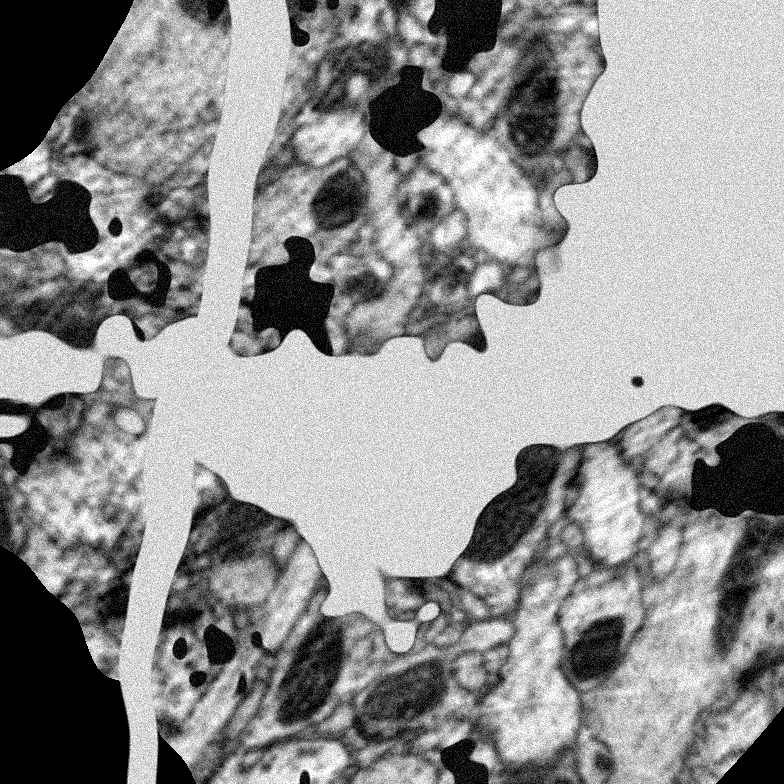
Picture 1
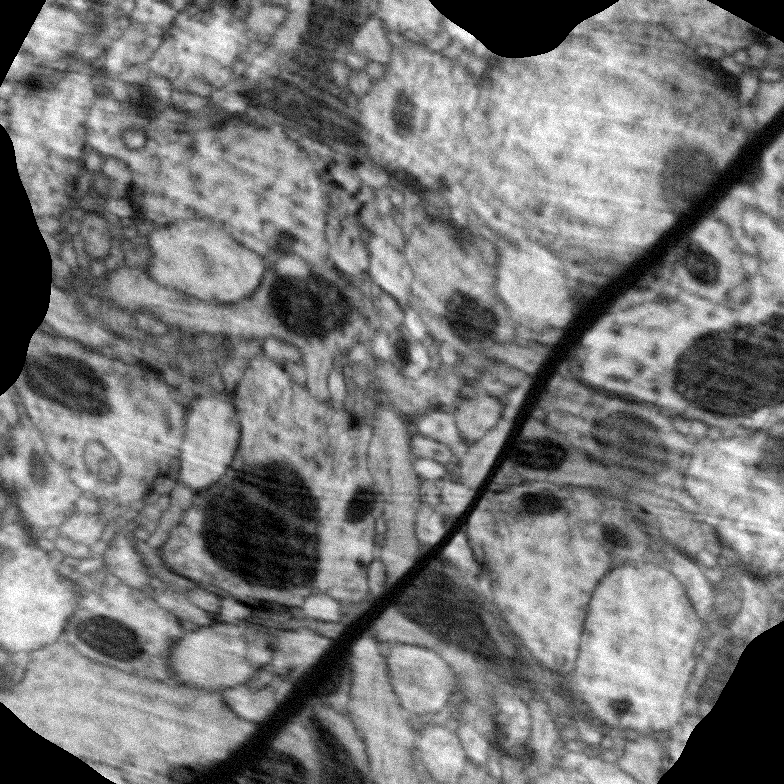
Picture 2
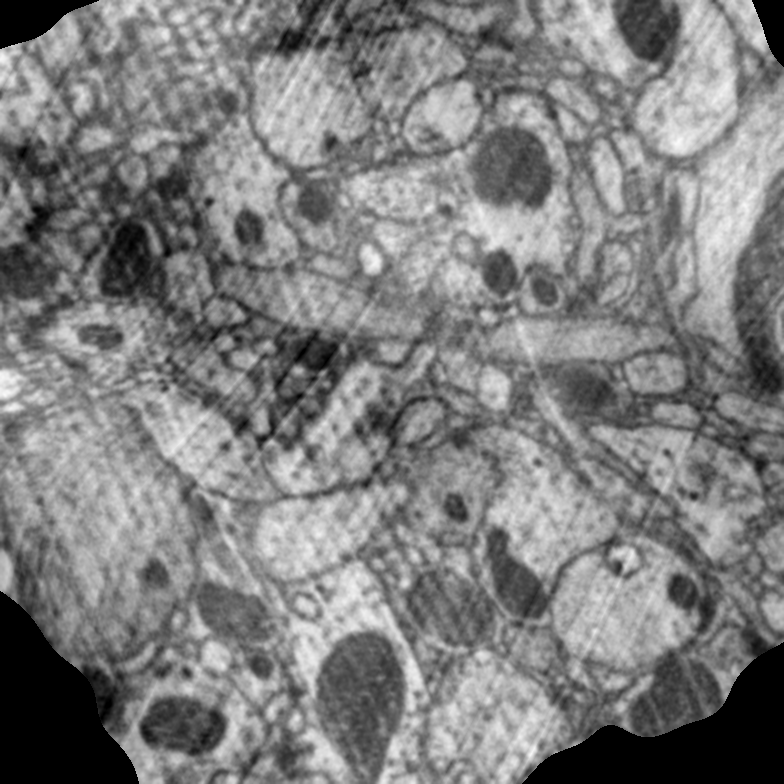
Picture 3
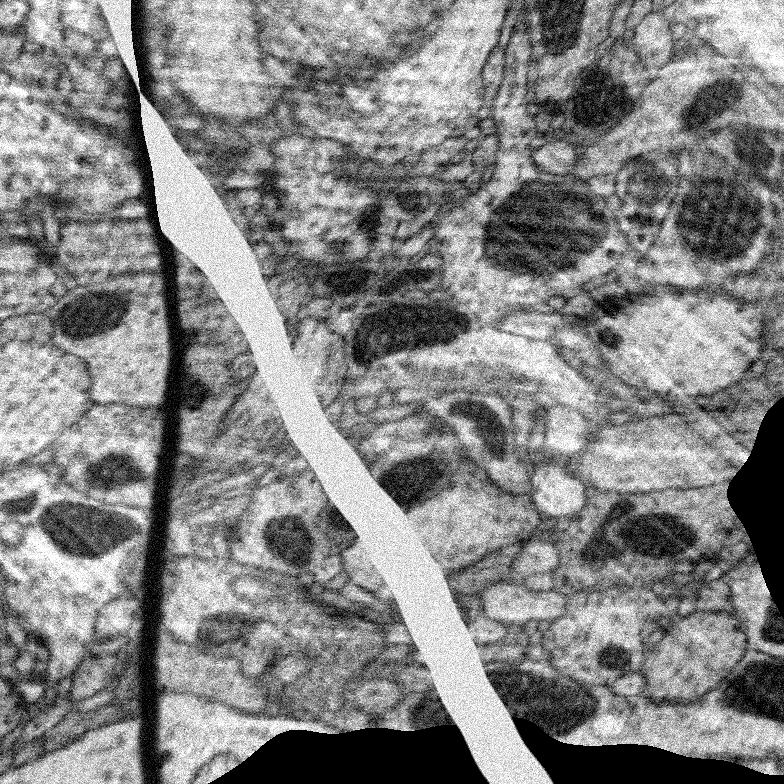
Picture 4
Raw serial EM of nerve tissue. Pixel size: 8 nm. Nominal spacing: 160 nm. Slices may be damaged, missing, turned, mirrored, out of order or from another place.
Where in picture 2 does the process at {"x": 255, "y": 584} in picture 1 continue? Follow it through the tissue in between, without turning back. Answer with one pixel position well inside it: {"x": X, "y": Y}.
{"x": 93, "y": 226}

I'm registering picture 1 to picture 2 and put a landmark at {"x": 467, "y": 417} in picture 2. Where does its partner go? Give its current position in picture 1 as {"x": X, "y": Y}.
{"x": 437, "y": 223}

